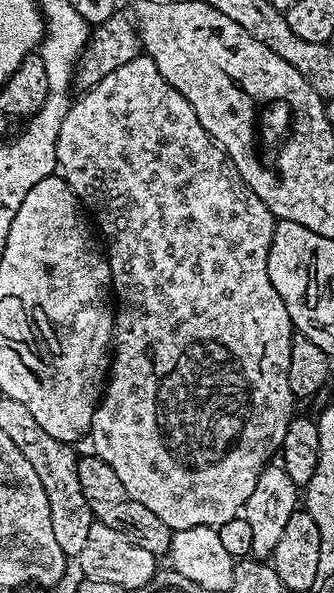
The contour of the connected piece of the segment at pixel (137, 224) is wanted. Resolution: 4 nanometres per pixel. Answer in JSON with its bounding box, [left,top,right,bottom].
[57,56,295,532]

